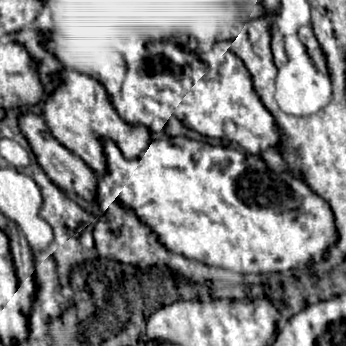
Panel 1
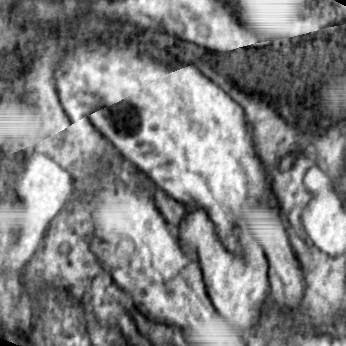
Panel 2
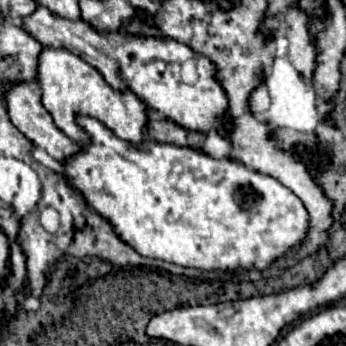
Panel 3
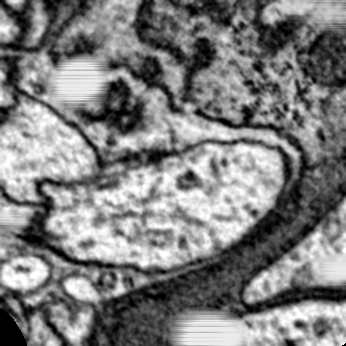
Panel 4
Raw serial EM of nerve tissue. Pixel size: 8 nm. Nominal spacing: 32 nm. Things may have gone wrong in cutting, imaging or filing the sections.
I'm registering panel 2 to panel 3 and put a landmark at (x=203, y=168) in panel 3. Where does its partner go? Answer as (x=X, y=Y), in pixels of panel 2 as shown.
(x=152, y=162)

